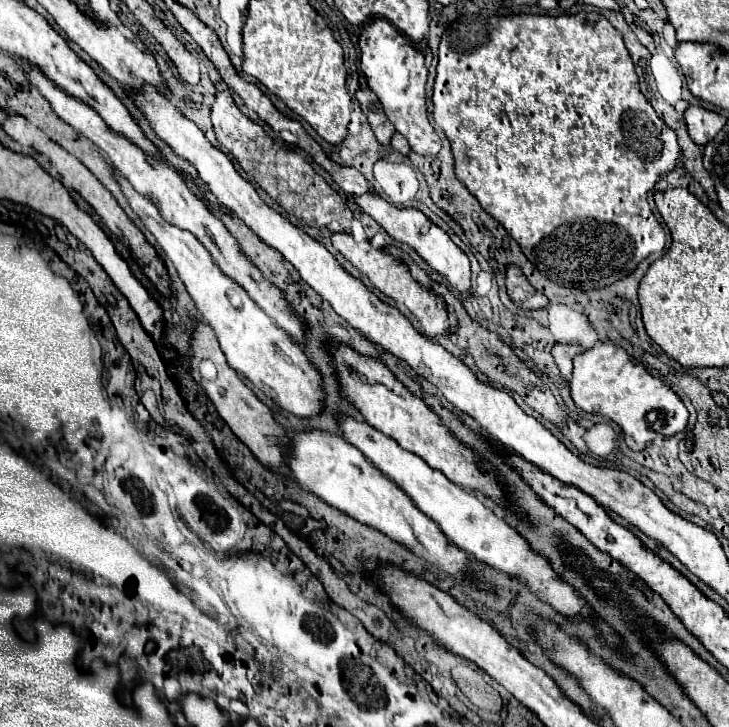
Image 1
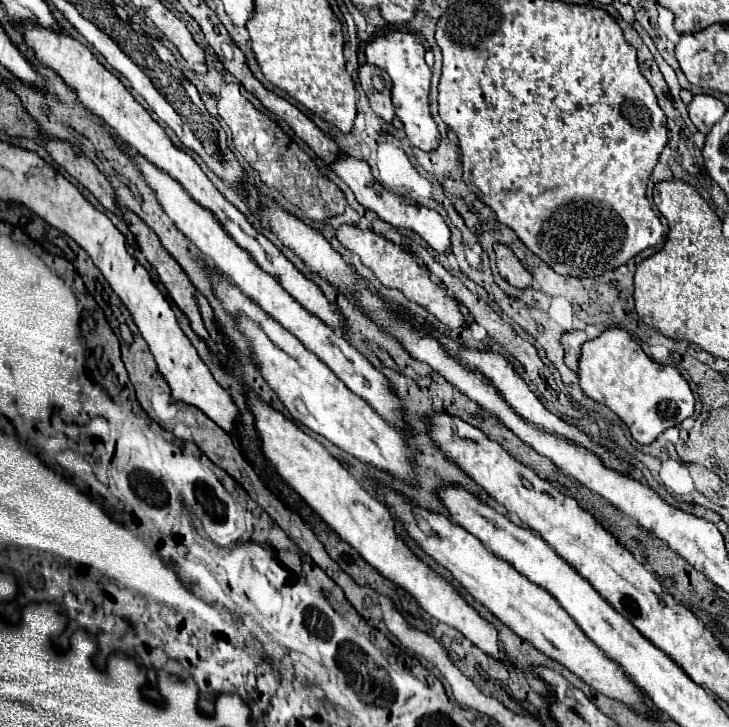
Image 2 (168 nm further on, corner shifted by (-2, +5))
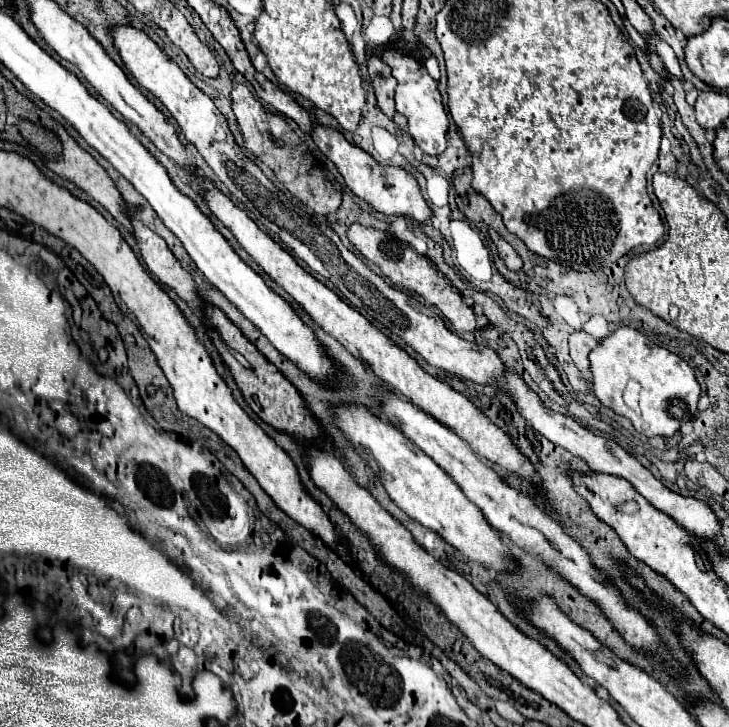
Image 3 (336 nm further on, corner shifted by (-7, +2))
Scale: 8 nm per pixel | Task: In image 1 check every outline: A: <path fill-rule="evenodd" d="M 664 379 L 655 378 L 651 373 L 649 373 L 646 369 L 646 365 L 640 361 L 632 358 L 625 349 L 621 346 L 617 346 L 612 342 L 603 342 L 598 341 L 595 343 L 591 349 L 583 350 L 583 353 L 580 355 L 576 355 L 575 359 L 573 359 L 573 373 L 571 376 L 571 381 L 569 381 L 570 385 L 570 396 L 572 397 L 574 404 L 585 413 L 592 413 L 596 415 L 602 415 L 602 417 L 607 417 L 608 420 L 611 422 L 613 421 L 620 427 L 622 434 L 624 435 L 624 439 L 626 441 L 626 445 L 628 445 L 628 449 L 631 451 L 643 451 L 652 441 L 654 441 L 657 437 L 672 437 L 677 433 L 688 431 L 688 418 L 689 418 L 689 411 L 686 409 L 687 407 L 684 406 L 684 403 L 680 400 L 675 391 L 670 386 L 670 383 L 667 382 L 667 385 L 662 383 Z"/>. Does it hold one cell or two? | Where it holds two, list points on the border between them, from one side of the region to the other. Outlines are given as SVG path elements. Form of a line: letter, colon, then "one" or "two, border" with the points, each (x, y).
A: one

